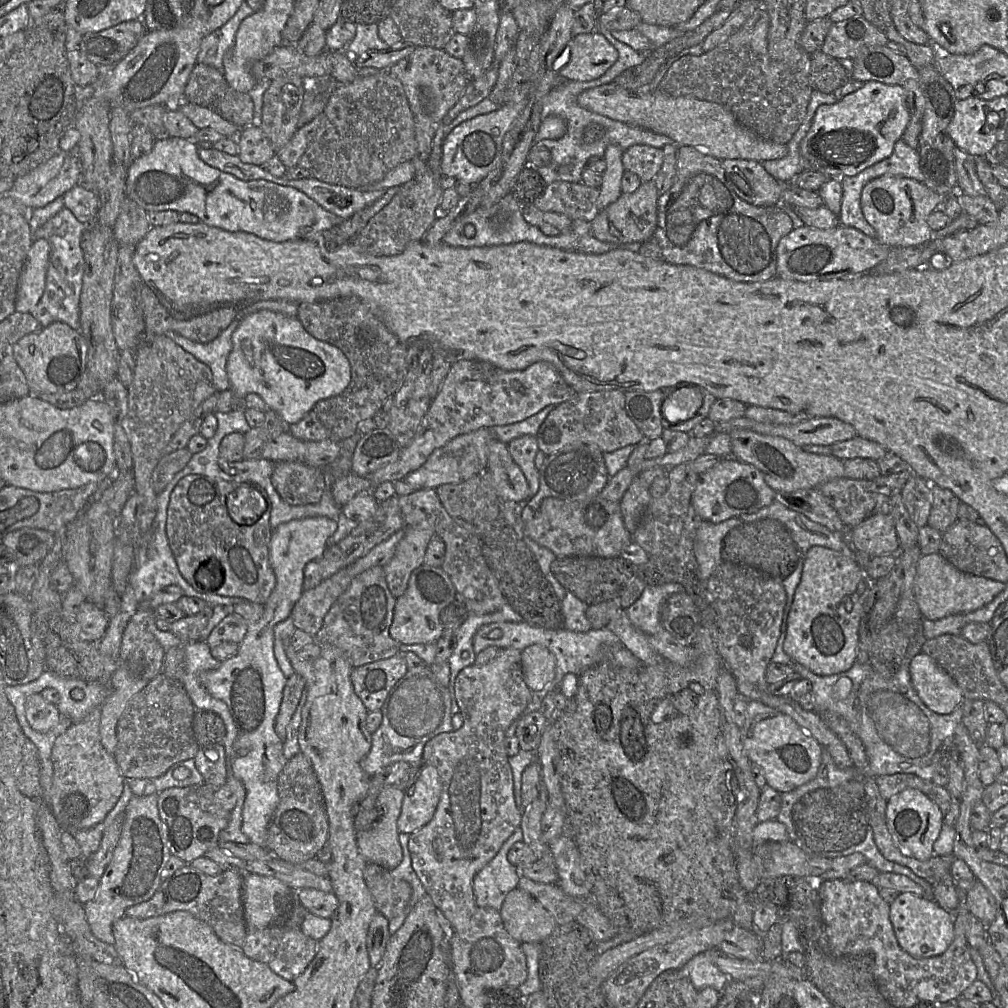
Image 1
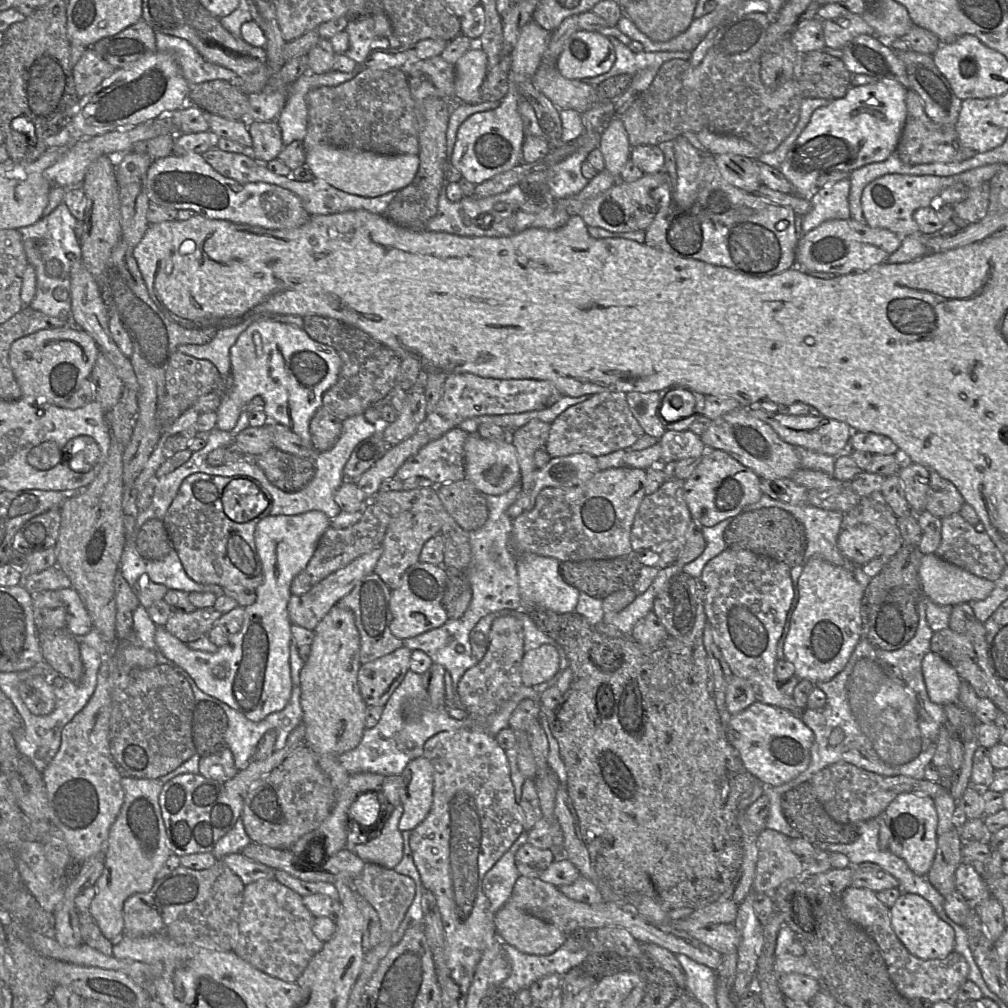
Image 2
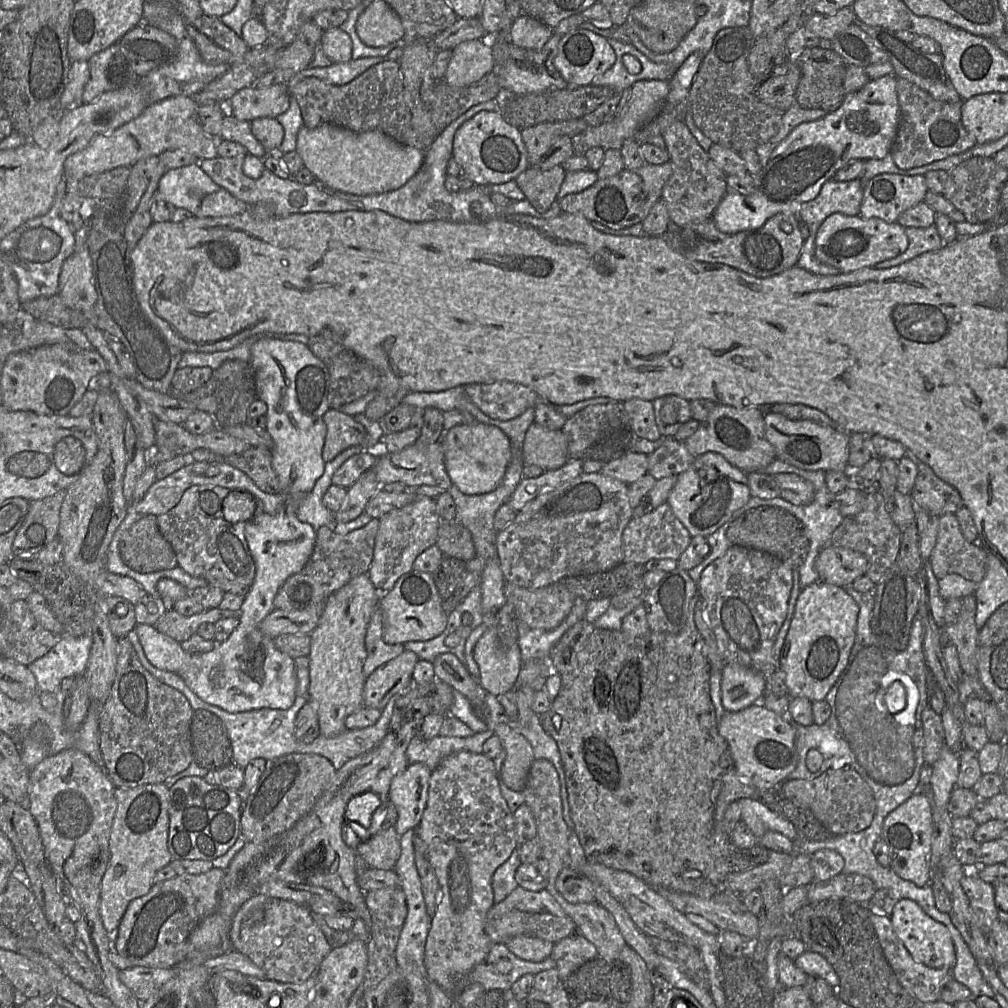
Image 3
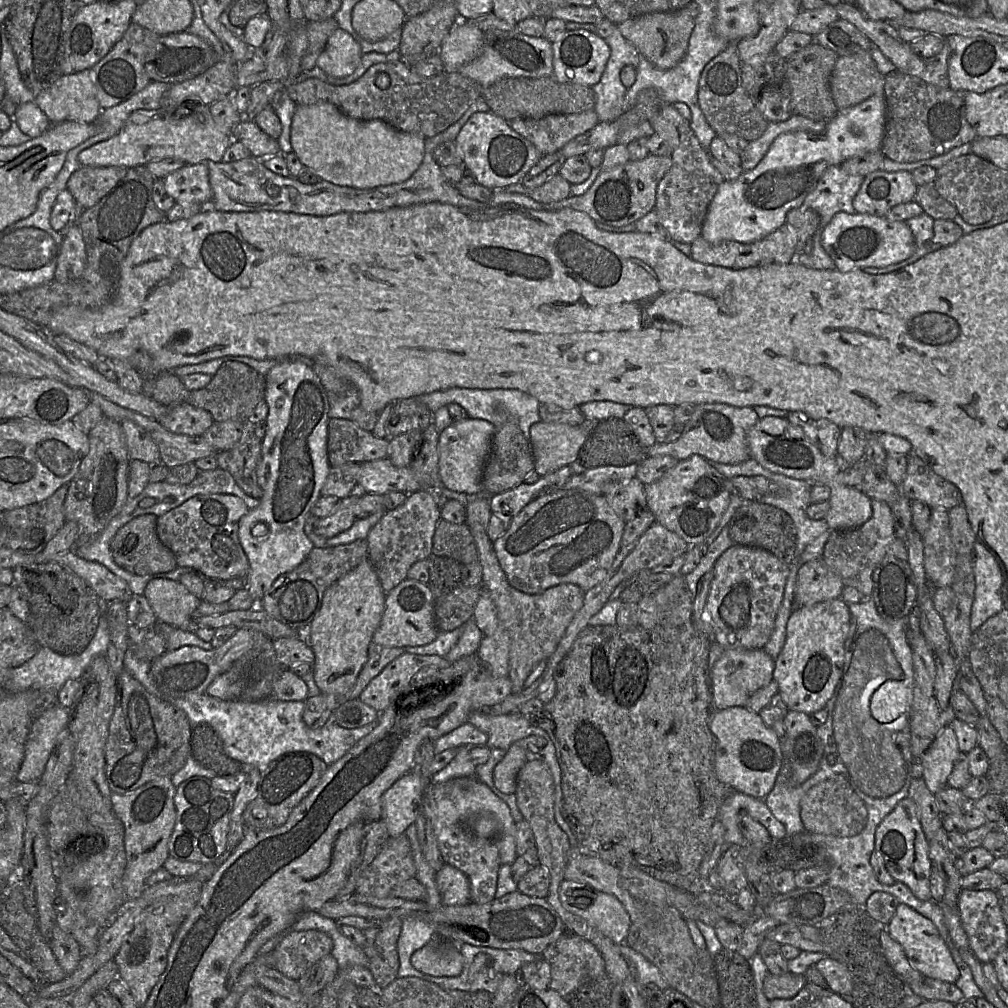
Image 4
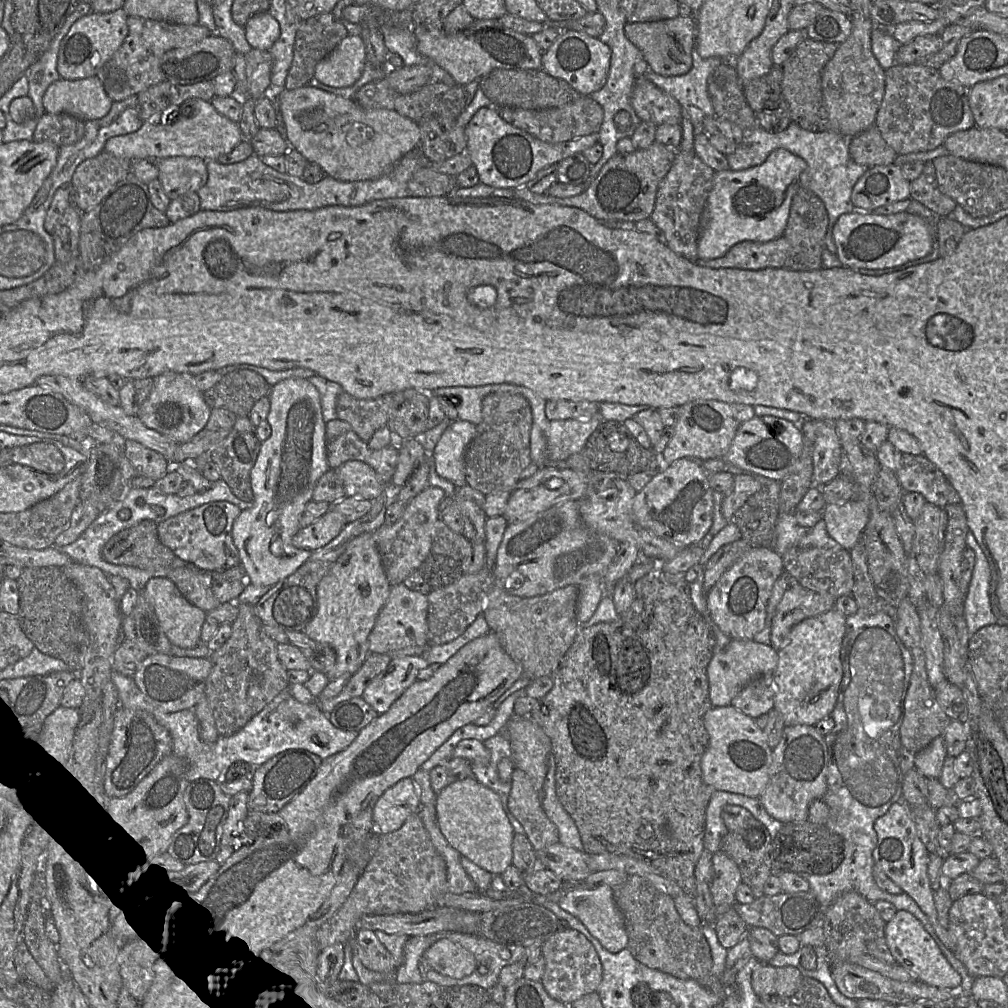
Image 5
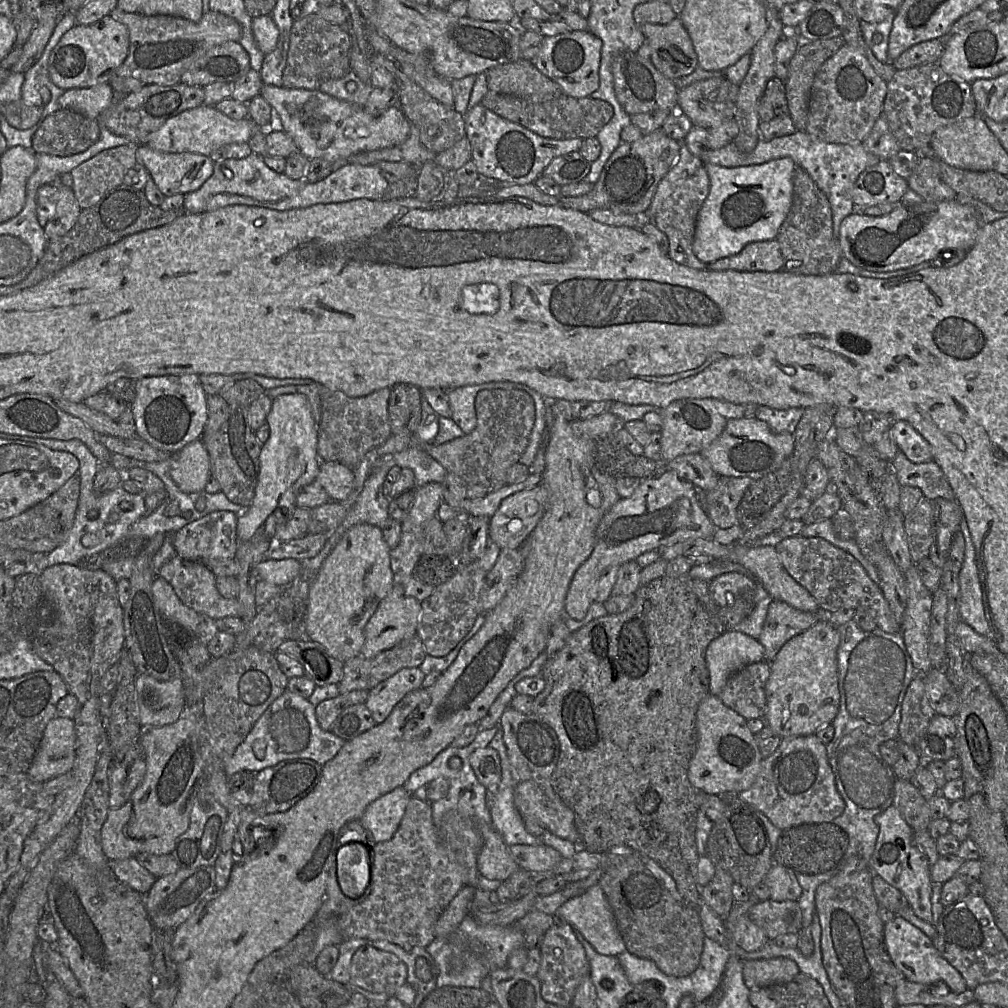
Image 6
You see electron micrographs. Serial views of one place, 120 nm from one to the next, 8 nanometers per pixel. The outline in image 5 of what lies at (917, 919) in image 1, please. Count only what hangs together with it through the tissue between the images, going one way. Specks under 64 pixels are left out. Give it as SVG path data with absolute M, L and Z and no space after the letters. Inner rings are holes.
M897 910L894 917L886 923L885 937L888 948L896 963L914 974L918 981L944 989L954 989L961 985L961 975L951 966L932 936L924 929L921 922L910 912Z

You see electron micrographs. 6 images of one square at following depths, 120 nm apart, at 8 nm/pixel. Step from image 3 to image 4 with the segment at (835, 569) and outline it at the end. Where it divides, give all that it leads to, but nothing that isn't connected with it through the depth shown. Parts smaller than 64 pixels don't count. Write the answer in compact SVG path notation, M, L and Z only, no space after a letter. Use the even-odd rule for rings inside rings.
M822 558L808 561L799 567L797 573L792 612L803 606L838 598L844 587L841 578Z

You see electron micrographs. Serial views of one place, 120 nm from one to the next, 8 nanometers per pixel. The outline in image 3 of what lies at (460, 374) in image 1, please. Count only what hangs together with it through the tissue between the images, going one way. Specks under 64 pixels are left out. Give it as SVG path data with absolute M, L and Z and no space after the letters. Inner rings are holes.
M497 381L490 384L468 384L460 385L465 387L465 391L470 400L487 416L501 421L511 420L518 417L529 407L535 406L540 400L538 394L531 388L509 381ZM372 468L364 472L356 482L347 488L345 501L334 513L335 523L350 522L361 515L367 502L380 487Z

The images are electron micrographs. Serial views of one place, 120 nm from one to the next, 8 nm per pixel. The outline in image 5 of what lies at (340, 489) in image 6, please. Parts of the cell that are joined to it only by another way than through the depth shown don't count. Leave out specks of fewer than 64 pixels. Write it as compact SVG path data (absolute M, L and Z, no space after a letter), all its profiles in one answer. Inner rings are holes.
M347 461L334 469L343 482L346 497L373 500L386 490L375 471L362 461Z

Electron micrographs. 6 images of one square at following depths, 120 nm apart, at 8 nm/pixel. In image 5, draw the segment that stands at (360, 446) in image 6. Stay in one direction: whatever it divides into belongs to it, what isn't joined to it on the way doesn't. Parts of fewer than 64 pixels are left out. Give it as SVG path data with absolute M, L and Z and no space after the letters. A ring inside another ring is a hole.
M342 392L336 401L337 419L351 425L361 440L368 443L373 434L387 425L392 394L362 400Z

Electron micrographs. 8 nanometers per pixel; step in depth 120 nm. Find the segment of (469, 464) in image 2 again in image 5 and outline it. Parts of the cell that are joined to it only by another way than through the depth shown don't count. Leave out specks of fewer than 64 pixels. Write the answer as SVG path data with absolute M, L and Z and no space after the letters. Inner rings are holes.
M456 419L455 421L452 421L451 424L442 433L432 453L429 454L434 464L436 473L440 477L452 482L456 488L461 488L466 485L464 453L475 434L475 424Z

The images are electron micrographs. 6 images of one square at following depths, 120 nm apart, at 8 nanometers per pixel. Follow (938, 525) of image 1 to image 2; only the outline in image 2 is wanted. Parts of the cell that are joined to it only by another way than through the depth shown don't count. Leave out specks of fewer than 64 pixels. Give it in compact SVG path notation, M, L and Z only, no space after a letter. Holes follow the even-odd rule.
M933 469L929 470L929 486L925 510L942 519L960 511L964 498L949 480L942 478Z

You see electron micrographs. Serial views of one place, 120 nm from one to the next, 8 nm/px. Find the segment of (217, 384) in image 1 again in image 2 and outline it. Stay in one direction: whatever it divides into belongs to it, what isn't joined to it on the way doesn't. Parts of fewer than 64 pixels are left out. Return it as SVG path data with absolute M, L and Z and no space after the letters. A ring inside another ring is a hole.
M250 317L236 326L218 330L215 337L206 344L180 345L178 351L194 358L209 360L217 368L222 378L229 377L231 371L230 348L239 335L258 318L260 317Z

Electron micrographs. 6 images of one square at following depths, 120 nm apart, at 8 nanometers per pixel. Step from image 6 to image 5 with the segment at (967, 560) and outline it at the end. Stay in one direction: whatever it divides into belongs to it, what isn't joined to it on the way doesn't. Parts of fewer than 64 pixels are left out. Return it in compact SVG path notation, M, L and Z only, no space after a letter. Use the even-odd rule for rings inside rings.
M971 530L967 532L966 543L975 553L975 565L964 598L964 618L972 635L984 626L997 623L997 618L992 612L990 603L989 563Z

